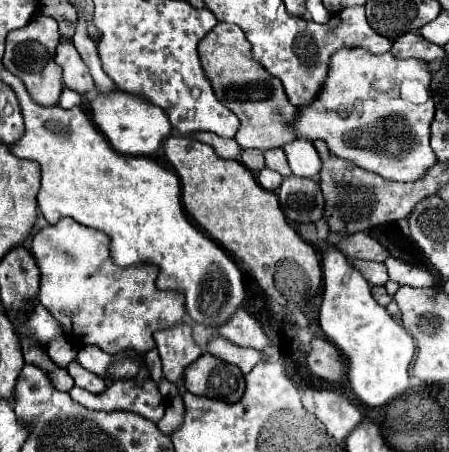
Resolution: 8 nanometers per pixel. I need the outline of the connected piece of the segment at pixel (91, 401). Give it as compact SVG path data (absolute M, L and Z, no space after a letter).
M146 365L138 373L136 381L118 381L112 383L104 393L94 395L80 387L72 387L70 397L86 409L100 409L100 411L132 411L138 413L154 423L160 421L165 414L165 399L158 391L156 383L148 379Z

